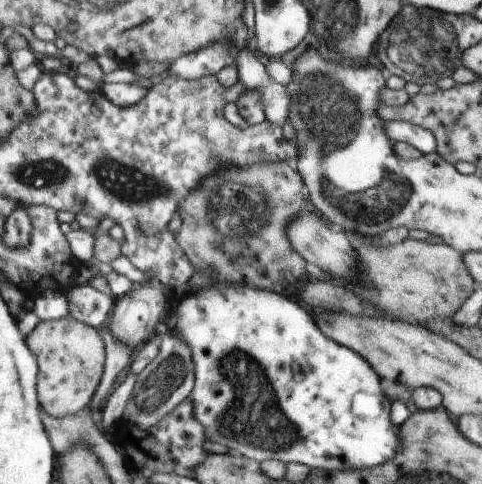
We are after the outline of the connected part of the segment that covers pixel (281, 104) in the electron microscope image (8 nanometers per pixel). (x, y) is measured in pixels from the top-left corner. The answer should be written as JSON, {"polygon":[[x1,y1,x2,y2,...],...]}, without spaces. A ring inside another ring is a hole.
{"polygon":[[244,46,243,54,235,61,239,70,239,80,243,82,243,90,239,90,239,95,244,91,258,91,263,96,263,103,265,104,267,120,272,121,279,127,288,119,289,106,291,96,287,88,280,83,277,83,269,74,266,68,264,59,256,56,249,50,248,46]]}

